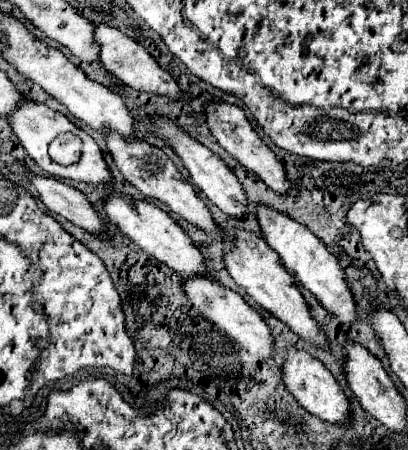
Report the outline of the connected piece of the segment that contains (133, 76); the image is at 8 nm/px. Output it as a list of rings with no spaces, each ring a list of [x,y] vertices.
[[[94,24],[94,40],[100,48],[98,58],[100,58],[102,66],[110,74],[114,74],[122,84],[128,84],[132,88],[138,88],[138,90],[144,90],[144,92],[150,92],[150,94],[164,96],[168,100],[182,98],[182,92],[176,86],[174,78],[156,64],[156,60],[148,54],[148,50],[142,44],[138,44],[130,36],[124,36],[124,32],[120,32],[112,26],[106,26],[106,24]]]

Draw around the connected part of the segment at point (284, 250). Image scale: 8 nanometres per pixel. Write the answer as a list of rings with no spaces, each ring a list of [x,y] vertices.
[[[256,204],[256,220],[260,224],[262,238],[280,256],[284,268],[306,290],[310,290],[326,310],[336,314],[342,320],[342,324],[350,326],[354,320],[354,300],[352,300],[352,294],[344,282],[344,274],[338,266],[338,260],[326,250],[326,246],[306,226],[288,218],[286,214],[280,214],[280,212],[268,208],[266,204]]]

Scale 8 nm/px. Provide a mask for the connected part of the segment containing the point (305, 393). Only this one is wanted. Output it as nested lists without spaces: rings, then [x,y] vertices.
[[[294,346],[286,348],[286,360],[282,364],[282,380],[284,380],[284,386],[288,388],[288,392],[310,414],[316,414],[318,418],[322,418],[322,420],[326,420],[330,424],[342,424],[344,420],[348,420],[350,412],[348,412],[346,394],[342,392],[336,378],[326,370],[326,366],[320,360],[312,358],[308,352],[298,350]]]

